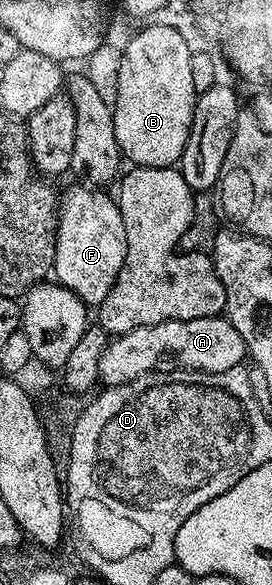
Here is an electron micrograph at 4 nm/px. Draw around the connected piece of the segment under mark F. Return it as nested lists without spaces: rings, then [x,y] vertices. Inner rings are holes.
[[[71,186],[61,194],[59,227],[55,230],[53,278],[59,285],[69,288],[69,292],[76,294],[89,308],[98,308],[105,296],[109,296],[125,264],[125,220],[121,220],[118,201],[103,191],[106,189],[83,186]]]

